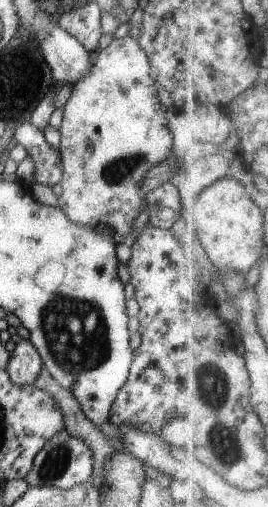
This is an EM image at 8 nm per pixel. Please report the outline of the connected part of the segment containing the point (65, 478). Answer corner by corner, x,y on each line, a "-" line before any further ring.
59,431
47,440
41,447
41,451
35,455
33,467
29,475
25,477
29,486
59,487
59,489
71,489
71,487
85,483
93,473
93,453
91,447
81,439
67,431

